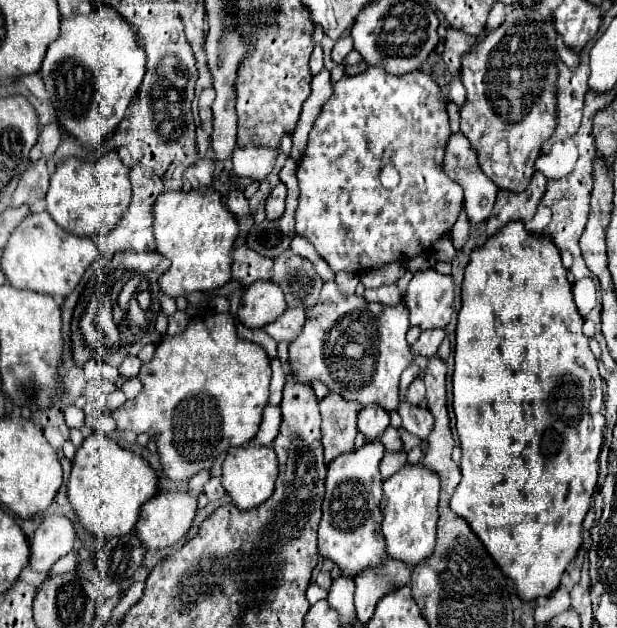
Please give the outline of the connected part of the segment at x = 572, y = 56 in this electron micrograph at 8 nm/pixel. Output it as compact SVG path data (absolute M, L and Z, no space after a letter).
M563 44L558 51L558 55L560 55L560 59L568 65L568 67L572 67L572 65L578 65L579 63L579 53L570 49L570 47Z

